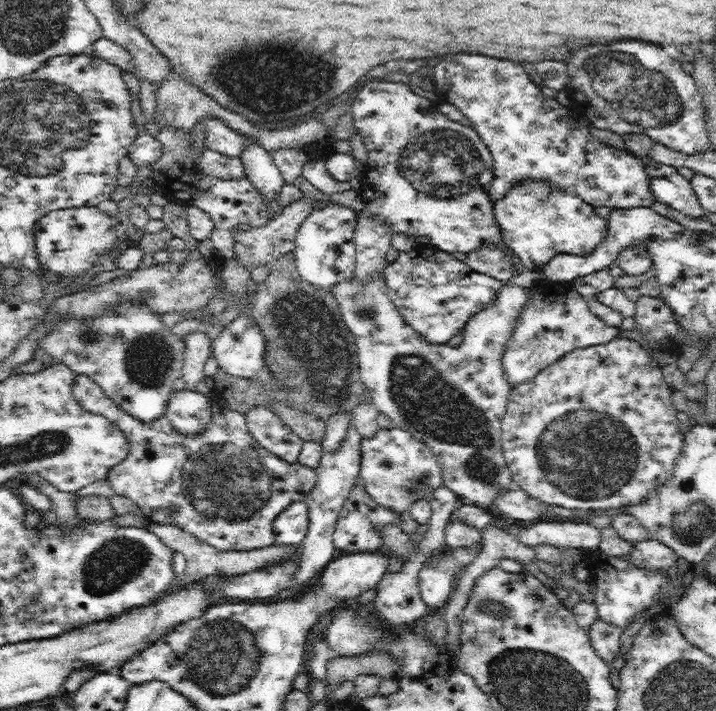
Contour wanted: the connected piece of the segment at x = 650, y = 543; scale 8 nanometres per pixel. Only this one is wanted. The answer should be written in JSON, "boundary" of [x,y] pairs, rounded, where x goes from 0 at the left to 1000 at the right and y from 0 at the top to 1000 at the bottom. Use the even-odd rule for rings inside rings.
{"boundary":[[[908,757],[905,759],[890,762],[878,781],[878,785],[891,799],[904,799],[905,802],[926,802],[930,805],[939,796],[944,796],[946,779],[919,758]]]}

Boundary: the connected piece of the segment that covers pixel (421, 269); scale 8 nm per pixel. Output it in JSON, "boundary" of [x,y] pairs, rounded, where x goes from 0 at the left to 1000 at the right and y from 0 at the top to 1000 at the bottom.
{"boundary":[[[580,343],[571,353],[556,354],[554,364],[536,377],[535,388],[542,402],[542,415],[556,439],[587,473],[603,484],[623,484],[631,473],[645,468],[655,447],[682,433],[703,402],[701,395],[683,385],[662,383],[649,367],[631,361],[630,356],[603,343]]]}

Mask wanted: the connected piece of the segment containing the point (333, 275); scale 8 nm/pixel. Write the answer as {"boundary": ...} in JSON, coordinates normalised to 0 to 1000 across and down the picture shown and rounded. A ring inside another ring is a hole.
{"boundary":[[[457,286],[448,294],[437,295],[432,307],[422,312],[413,331],[413,349],[409,352],[409,356],[413,359],[412,373],[422,394],[432,397],[439,404],[444,404],[444,406],[464,412],[462,406],[472,401],[472,397],[489,394],[492,388],[496,388],[497,364],[493,336],[499,314],[499,300],[486,290]]]}

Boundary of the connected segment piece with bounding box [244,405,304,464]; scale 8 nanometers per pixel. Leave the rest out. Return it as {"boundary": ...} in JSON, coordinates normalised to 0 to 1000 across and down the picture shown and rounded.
{"boundary":[[[358,570],[341,586],[360,624],[405,653],[416,647],[425,620],[378,574]]]}

